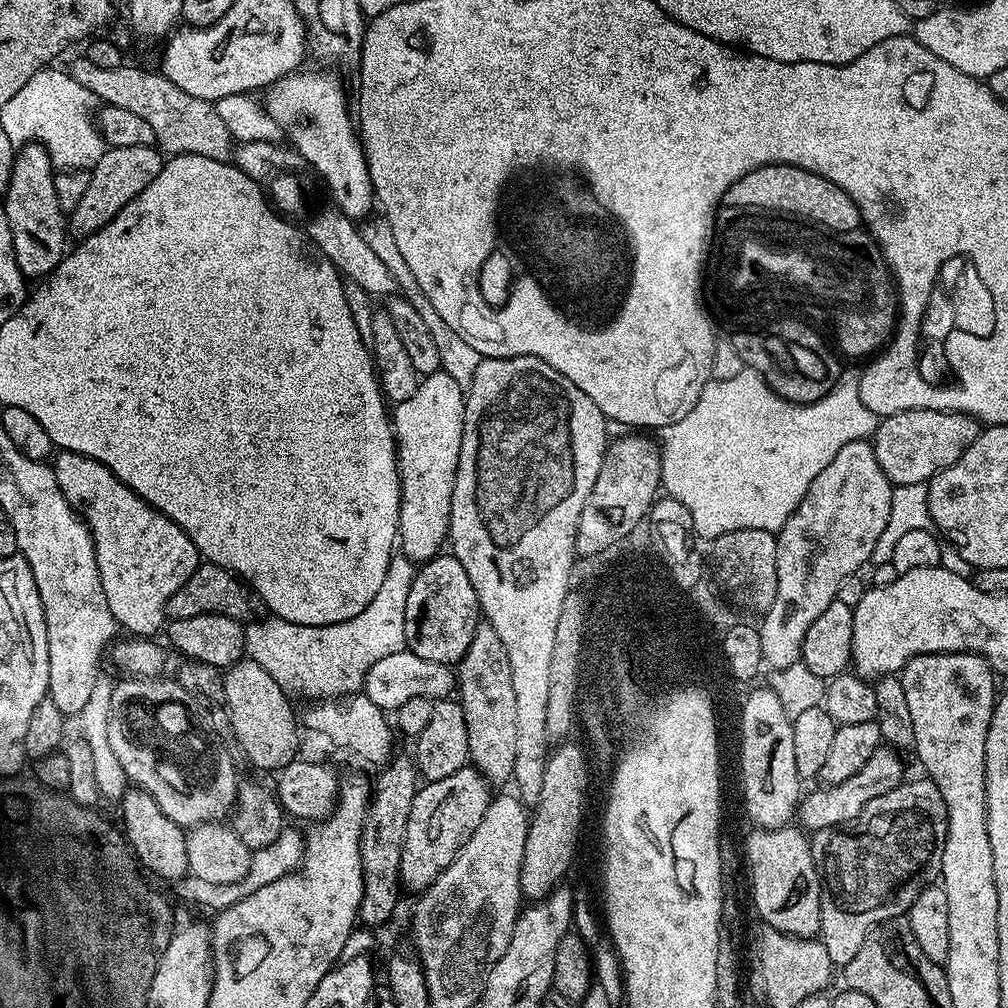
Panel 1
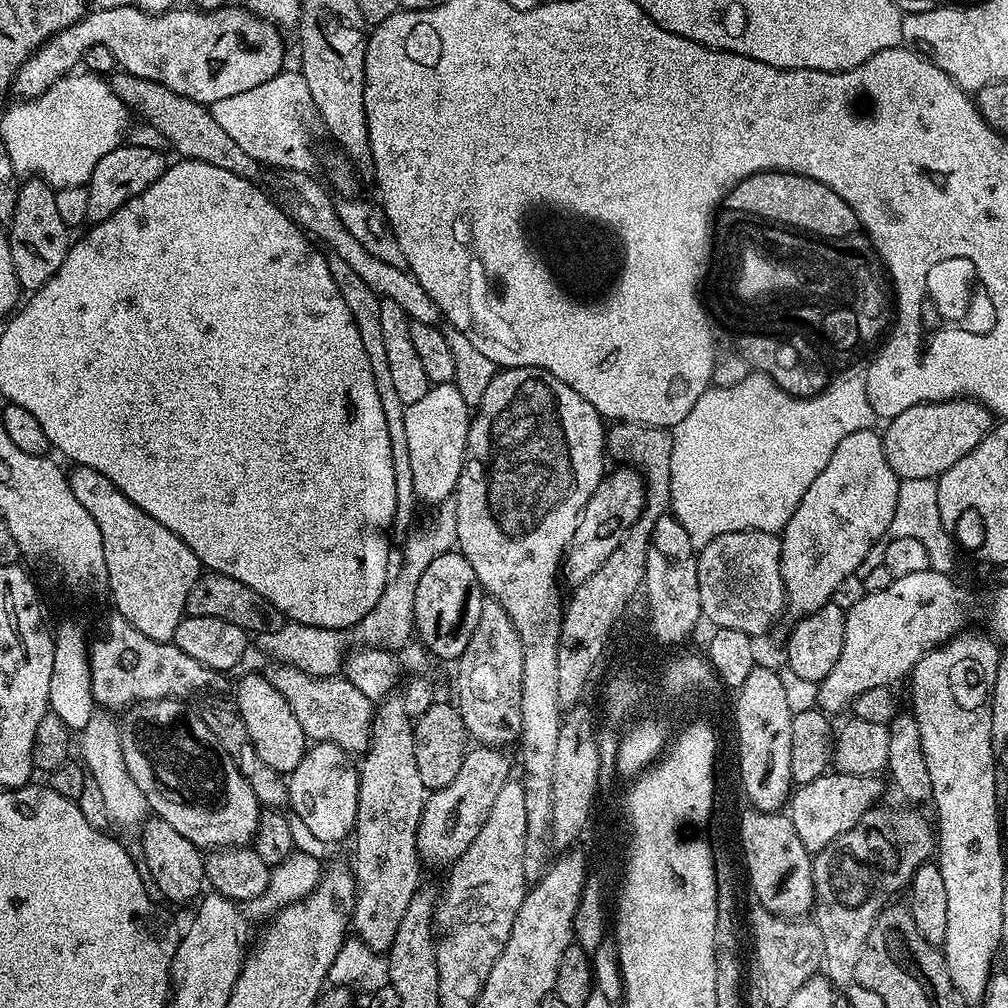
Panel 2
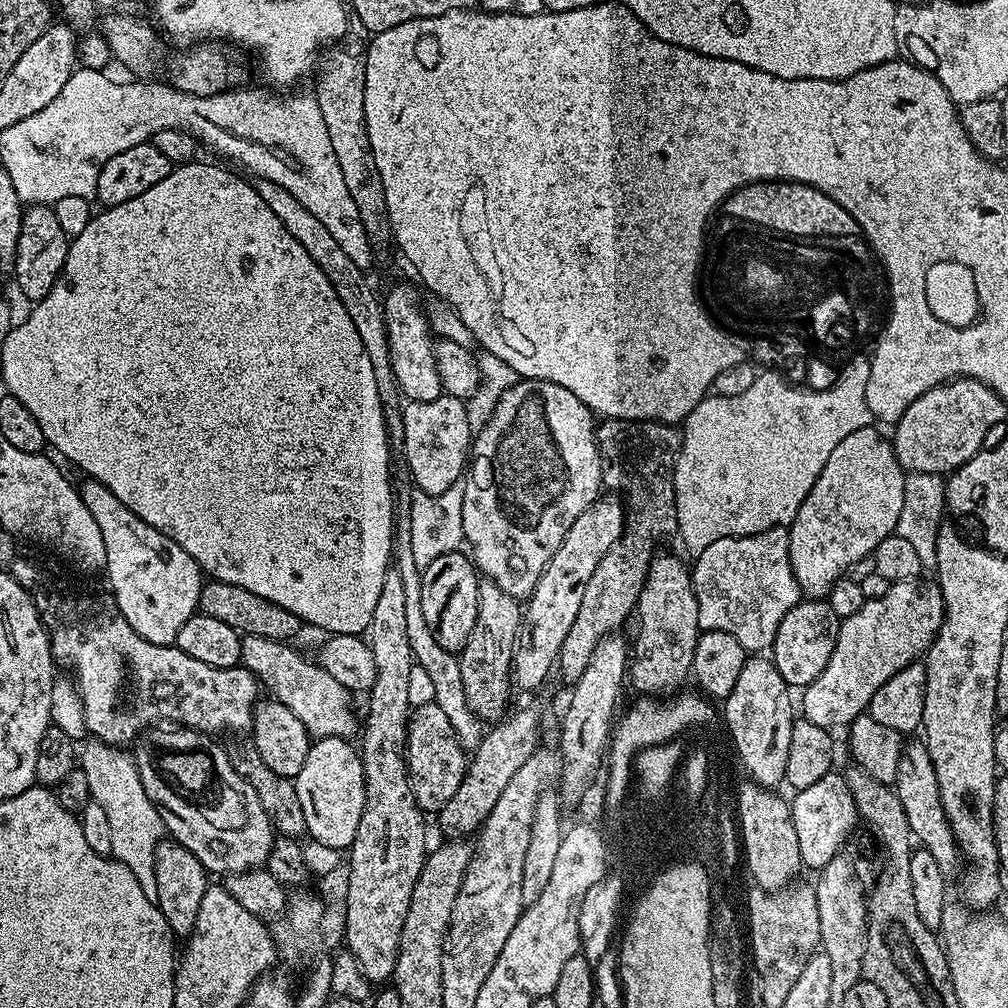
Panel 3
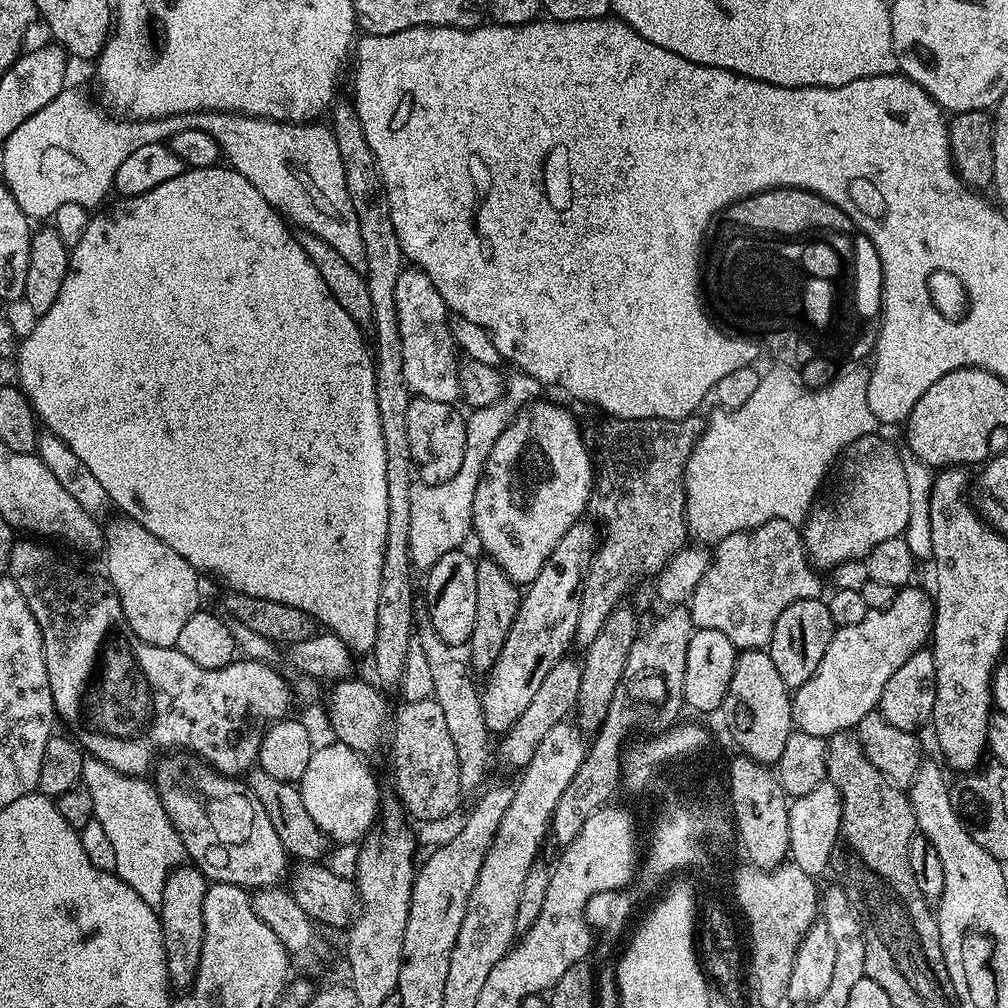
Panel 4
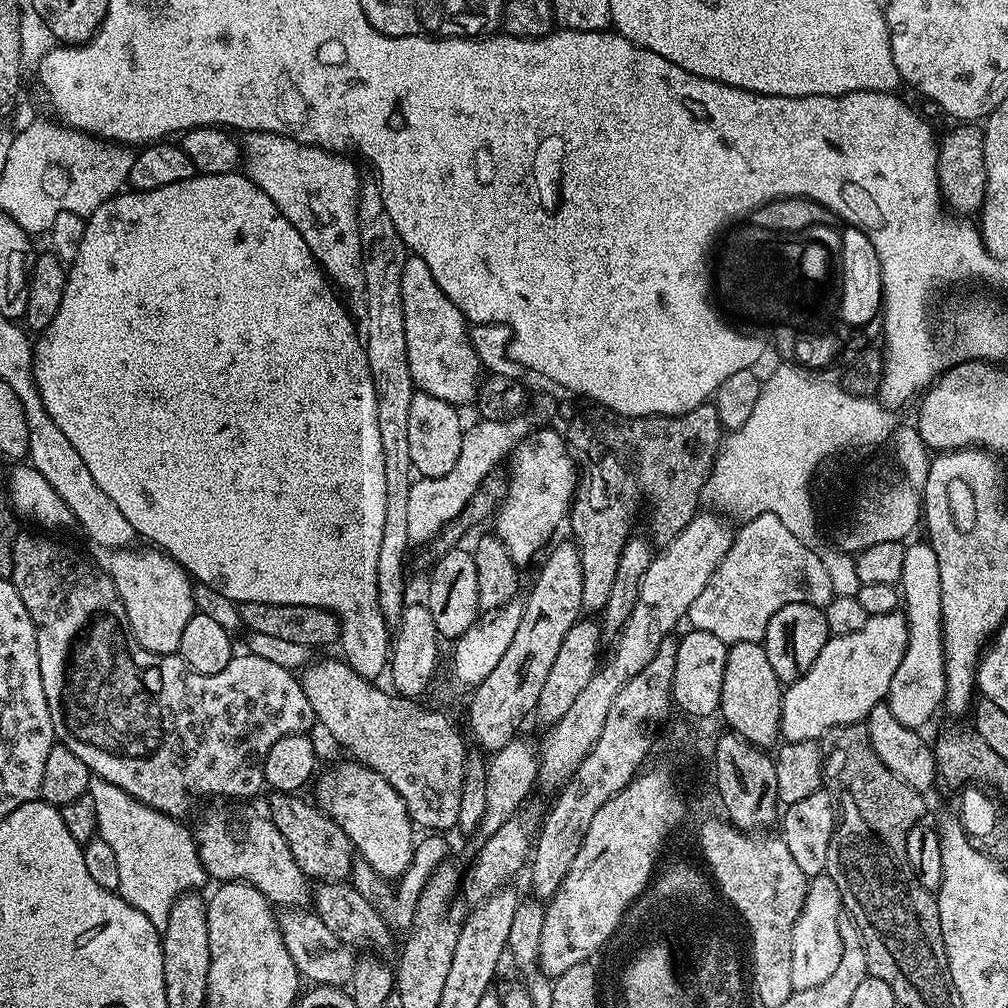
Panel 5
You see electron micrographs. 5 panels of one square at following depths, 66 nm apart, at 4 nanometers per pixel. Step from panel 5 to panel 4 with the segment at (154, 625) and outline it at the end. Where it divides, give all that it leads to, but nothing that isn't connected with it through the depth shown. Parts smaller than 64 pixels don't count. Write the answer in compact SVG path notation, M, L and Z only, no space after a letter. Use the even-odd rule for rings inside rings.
M123 514L117 517L106 524L106 578L122 602L130 630L150 646L174 648L182 626L186 626L186 621L201 607L201 573L190 566L178 550L170 550L162 538L154 538L146 526Z

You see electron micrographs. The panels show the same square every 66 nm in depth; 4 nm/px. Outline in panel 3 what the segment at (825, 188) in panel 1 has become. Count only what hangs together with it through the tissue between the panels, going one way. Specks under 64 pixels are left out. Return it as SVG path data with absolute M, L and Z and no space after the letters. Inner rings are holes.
M760 181L748 184L729 195L721 204L720 210L723 214L747 217L790 232L847 235L848 232L860 231L858 222L854 221L854 216L848 210L844 210L824 191L806 183Z

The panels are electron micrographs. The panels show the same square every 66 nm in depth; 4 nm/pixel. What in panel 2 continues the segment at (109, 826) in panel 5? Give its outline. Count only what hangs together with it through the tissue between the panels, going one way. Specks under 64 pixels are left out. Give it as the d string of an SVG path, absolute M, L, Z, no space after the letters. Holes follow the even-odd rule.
M96 714L86 727L82 729L78 736L78 748L80 744L80 752L82 763L86 769L87 775L92 777L94 782L98 784L99 792L103 795L104 805L106 805L107 813L113 825L118 826L124 832L135 833L137 829L143 825L146 817L149 815L150 809L146 798L142 794L142 790L138 790L138 782L134 782L134 778L130 778L130 770L126 770L126 758L122 754L122 742L120 741L120 724L112 721L108 714Z

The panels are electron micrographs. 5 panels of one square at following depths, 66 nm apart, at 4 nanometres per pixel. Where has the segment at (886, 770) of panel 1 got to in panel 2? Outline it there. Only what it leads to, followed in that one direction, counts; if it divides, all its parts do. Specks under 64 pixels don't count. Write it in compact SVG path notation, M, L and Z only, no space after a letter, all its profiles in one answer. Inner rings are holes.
M829 770L824 775L814 778L814 782L799 785L791 793L787 805L787 815L794 822L794 830L798 830L798 838L802 846L813 854L834 842L836 836L841 836L850 830L862 818L862 814L877 803L876 796L884 792L884 784L879 775L855 776L845 772Z

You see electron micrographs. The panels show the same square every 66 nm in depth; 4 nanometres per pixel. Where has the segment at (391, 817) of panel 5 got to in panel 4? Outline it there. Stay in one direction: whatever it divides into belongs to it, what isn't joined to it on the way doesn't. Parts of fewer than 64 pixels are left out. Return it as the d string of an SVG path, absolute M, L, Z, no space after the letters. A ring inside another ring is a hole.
M339 742L324 744L313 751L310 762L306 766L306 774L298 782L302 802L306 805L306 811L310 818L314 818L314 826L322 830L329 841L340 844L348 844L351 840L363 841L364 837L372 831L378 820L378 813L382 807L382 795L380 788L376 785L376 776L368 769L368 764L361 753L355 752L350 746Z

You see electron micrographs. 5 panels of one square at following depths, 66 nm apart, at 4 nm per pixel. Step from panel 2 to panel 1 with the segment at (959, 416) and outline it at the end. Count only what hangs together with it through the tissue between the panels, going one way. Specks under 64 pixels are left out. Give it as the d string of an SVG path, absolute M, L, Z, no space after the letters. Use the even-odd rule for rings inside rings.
M929 408L902 410L898 414L883 417L877 423L870 443L874 454L878 458L878 466L882 470L882 474L886 474L886 478L892 485L908 483L927 485L928 481L938 475L946 466L958 462L958 458L962 458L962 454L972 445L974 438L980 436L981 431L981 421L976 420L973 416L967 416L965 412L943 412L942 410L930 410Z

